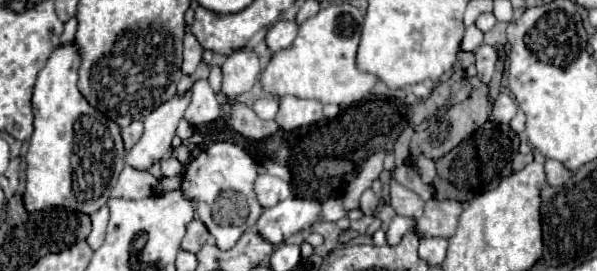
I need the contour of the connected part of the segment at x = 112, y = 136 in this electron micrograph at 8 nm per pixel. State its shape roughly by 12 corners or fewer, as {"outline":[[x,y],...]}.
{"outline":[[81,53],[37,75],[27,211],[107,205],[119,125],[77,89]]}

